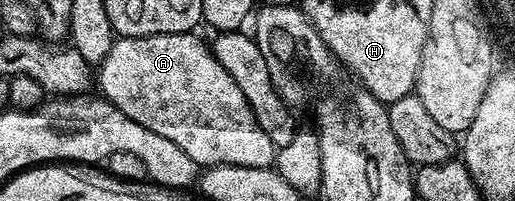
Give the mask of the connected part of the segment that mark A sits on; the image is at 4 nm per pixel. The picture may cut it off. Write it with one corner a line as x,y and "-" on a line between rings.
162,34
143,38
121,38
112,44
112,52
100,64
102,71
97,71
96,82
102,90
101,97
110,102
124,116
136,120
148,132
156,132
156,136
164,136
164,140
172,140
176,148
180,148
198,162
199,167
243,166
244,168
270,168
276,162
276,147
268,140
264,128
256,124
256,116
252,116
252,108
248,108
248,100
244,100
244,92
236,85
236,80
224,72
220,60
216,60
213,49
197,38
198,34

